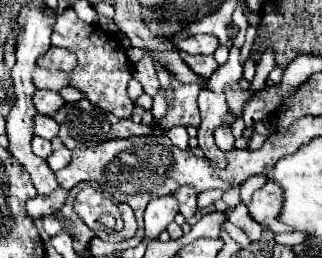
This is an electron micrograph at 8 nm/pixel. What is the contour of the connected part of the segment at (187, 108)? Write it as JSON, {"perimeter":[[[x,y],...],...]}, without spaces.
{"perimeter":[[[171,78],[173,100],[167,104],[165,116],[159,120],[161,130],[169,130],[173,126],[195,126],[199,128],[201,116],[197,108],[197,94],[201,84],[183,84],[177,78]]]}

